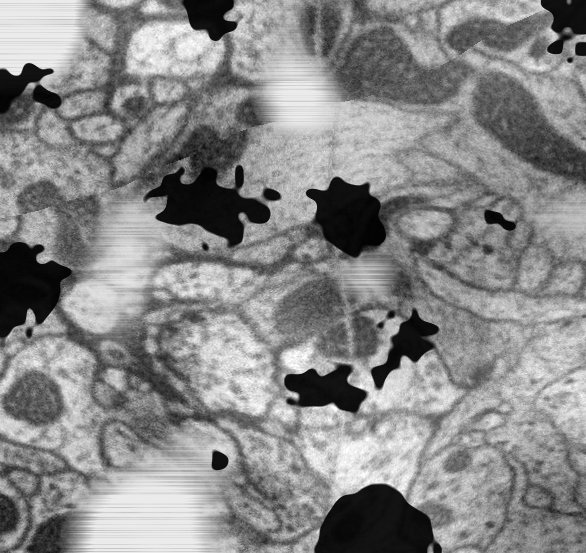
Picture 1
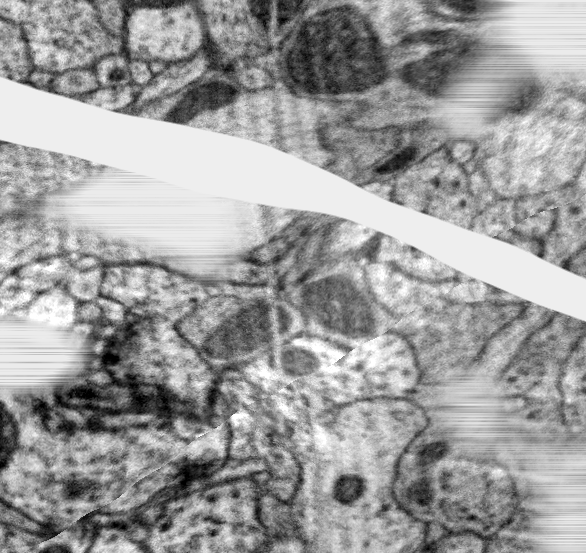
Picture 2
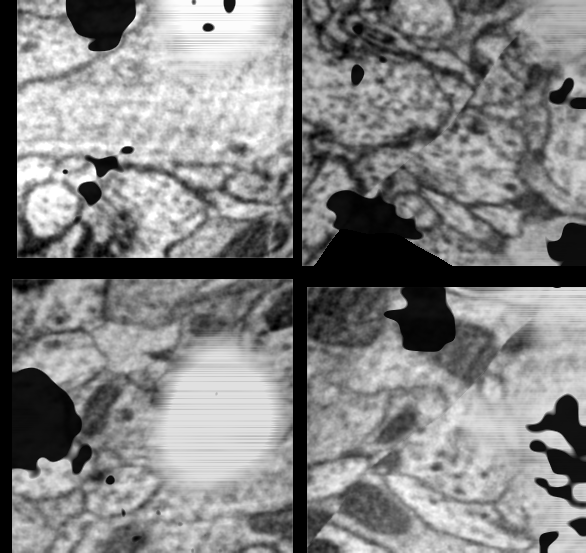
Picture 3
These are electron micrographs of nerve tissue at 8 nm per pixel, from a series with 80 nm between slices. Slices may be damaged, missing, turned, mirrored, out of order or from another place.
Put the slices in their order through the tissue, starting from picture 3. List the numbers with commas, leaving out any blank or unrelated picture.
3, 2, 1

